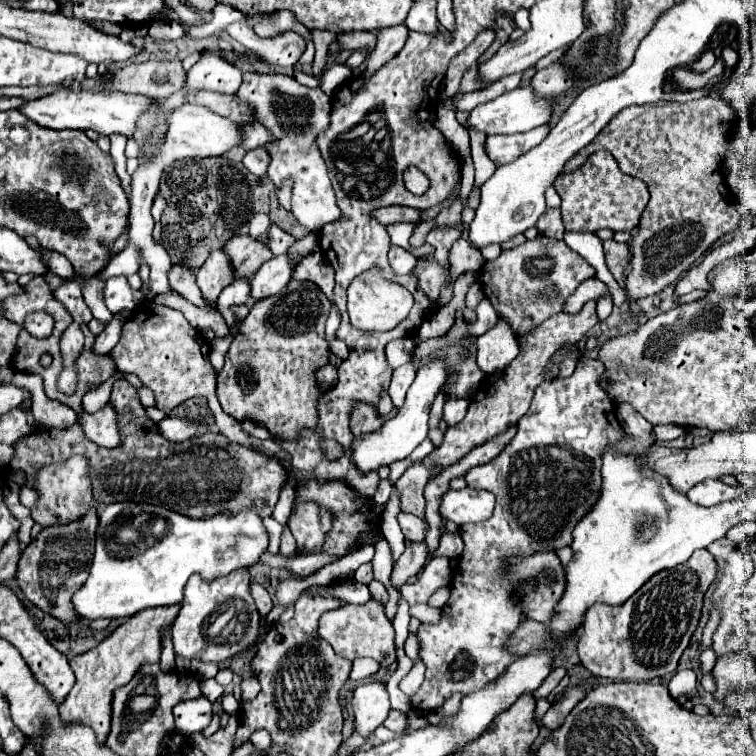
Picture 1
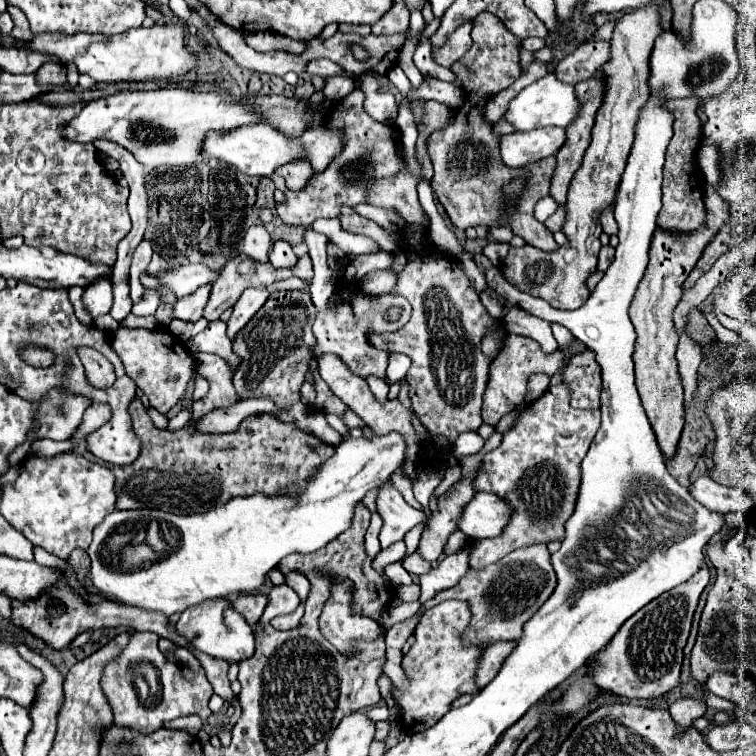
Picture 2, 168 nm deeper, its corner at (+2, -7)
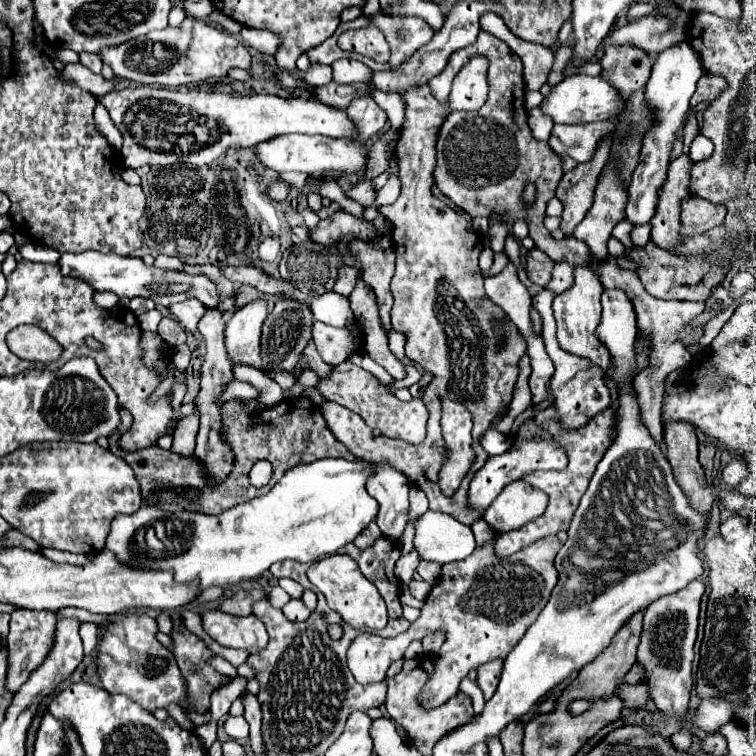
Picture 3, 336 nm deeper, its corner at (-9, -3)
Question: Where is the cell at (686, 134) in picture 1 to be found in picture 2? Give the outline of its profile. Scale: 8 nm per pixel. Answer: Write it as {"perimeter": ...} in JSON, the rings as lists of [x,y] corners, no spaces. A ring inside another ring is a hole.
{"perimeter":[[[672,99],[664,105],[674,117],[674,137],[666,149],[664,181],[662,181],[662,211],[658,223],[668,233],[692,233],[704,227],[706,205],[704,205],[704,175],[698,165],[698,151],[702,147],[702,121],[696,113],[696,99]]]}

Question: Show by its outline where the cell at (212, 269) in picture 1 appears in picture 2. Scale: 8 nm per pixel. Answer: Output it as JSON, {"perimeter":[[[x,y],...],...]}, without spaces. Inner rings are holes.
{"perimeter":[[[212,283],[202,285],[202,287],[198,287],[190,297],[180,299],[180,301],[174,305],[174,315],[176,315],[176,319],[182,319],[182,321],[198,321],[198,319],[202,319],[204,303],[208,303],[210,289],[212,289]]]}

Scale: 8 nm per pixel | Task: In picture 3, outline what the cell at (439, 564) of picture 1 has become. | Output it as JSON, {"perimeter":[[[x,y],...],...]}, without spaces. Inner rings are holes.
{"perimeter":[[[411,581],[411,583],[409,583],[409,589],[411,589],[411,595],[413,595],[415,599],[425,601],[427,593],[431,591],[431,585],[425,583],[425,581]]]}

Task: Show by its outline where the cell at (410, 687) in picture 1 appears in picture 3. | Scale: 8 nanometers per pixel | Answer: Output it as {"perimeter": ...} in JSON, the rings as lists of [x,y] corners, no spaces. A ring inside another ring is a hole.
{"perimeter":[[[493,531],[493,539],[485,545],[477,545],[467,559],[443,565],[439,581],[425,599],[421,617],[411,623],[409,631],[391,639],[383,639],[373,633],[361,633],[353,639],[347,649],[347,665],[359,683],[367,685],[384,680],[391,663],[404,657],[405,649],[413,640],[421,640],[433,631],[443,631],[445,643],[433,659],[433,675],[419,693],[419,705],[423,709],[435,709],[455,697],[459,681],[467,675],[467,671],[509,655],[527,627],[547,605],[557,583],[553,559],[561,549],[561,541],[557,535],[543,537],[509,557],[499,557],[495,555],[497,535],[499,533]]]}

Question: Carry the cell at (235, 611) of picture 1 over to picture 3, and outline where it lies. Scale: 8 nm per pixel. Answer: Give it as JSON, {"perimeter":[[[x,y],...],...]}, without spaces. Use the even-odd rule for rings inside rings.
{"perimeter":[[[211,609],[203,615],[203,627],[217,643],[233,649],[247,649],[249,653],[261,651],[269,639],[265,625],[255,615],[235,617]]]}

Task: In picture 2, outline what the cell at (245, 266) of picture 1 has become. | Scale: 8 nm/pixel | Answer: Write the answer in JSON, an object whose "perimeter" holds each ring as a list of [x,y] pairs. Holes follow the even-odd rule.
{"perimeter":[[[238,253],[224,265],[216,283],[212,285],[212,295],[204,309],[204,317],[208,321],[218,319],[228,307],[234,307],[242,291],[250,285],[270,285],[290,275],[292,269],[278,273],[274,267],[270,267],[270,263],[260,263]]]}

